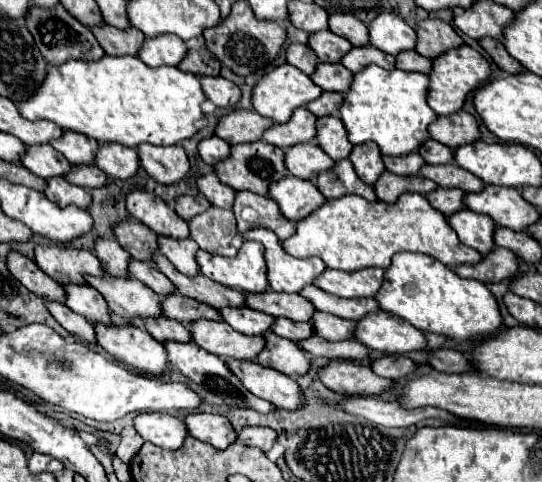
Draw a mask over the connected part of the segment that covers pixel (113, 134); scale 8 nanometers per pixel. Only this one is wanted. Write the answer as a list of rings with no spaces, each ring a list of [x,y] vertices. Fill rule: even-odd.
[[[103,55],[99,61],[71,59],[61,65],[47,65],[47,79],[31,99],[19,103],[19,111],[29,121],[47,119],[97,141],[115,141],[127,147],[139,143],[175,145],[197,133],[195,121],[203,119],[203,101],[199,77],[191,73],[171,65],[147,67],[131,55]]]

